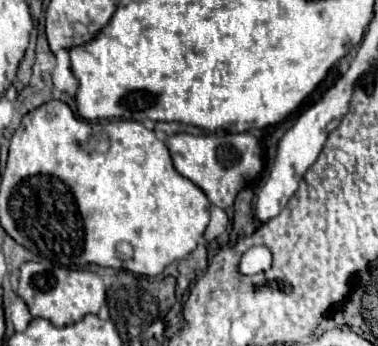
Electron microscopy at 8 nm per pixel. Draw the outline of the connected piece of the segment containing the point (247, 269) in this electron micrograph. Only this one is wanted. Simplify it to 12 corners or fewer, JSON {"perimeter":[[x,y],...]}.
{"perimeter":[[264,245],[242,255],[244,275],[264,273],[272,265],[272,253]]}

